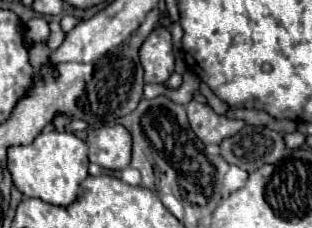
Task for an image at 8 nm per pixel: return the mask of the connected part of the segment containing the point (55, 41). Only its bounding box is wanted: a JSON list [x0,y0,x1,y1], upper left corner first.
[46,21,66,50]

